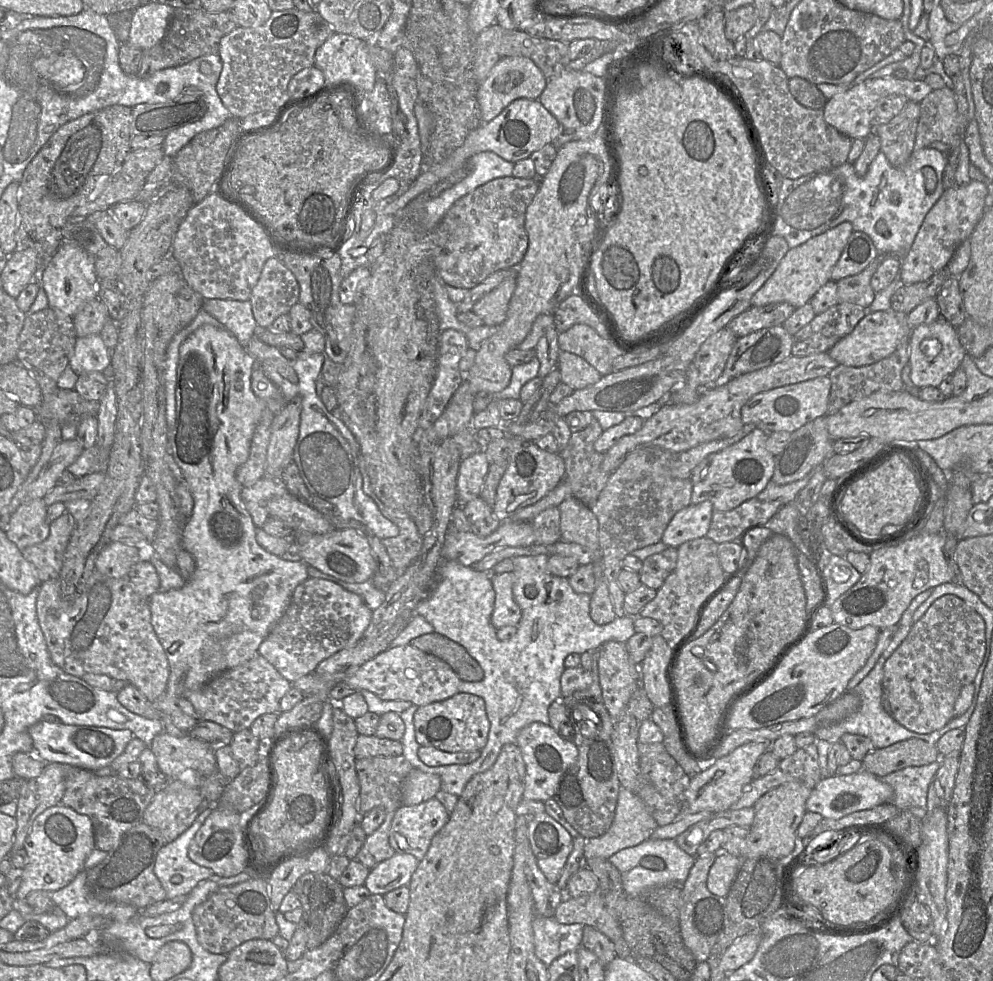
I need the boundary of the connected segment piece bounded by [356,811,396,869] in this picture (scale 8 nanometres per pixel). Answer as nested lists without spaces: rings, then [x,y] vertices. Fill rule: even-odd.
[[[396,811],[386,813],[384,822],[366,840],[359,850],[356,860],[369,869],[391,858],[396,853],[389,842],[389,830]]]

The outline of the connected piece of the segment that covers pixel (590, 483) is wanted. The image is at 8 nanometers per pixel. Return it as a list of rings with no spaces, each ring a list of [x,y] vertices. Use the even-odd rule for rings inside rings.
[[[592,416],[591,422],[586,428],[571,434],[568,445],[559,453],[565,463],[564,482],[570,486],[572,496],[589,508],[598,499],[610,476],[602,470],[605,453],[599,453],[594,448],[594,443],[603,431],[598,420]]]

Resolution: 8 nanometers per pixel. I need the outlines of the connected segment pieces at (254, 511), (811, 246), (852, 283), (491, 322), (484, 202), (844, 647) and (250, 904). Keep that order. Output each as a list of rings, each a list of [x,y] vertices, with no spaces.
[[[263,476],[250,486],[242,488],[241,497],[256,527],[262,527],[270,517],[267,502],[273,497],[290,494],[280,477]]]
[[[842,222],[826,232],[810,238],[800,246],[790,248],[765,284],[753,295],[751,306],[761,307],[787,302],[794,308],[809,303],[817,291],[831,280],[831,272],[853,233],[850,222]]]
[[[879,254],[862,272],[845,277],[837,282],[839,303],[851,303],[868,309],[875,298],[871,278],[879,265],[889,254]]]
[[[509,276],[475,303],[473,312],[482,319],[484,325],[499,327],[505,321],[516,284],[517,277]]]
[[[538,176],[500,177],[477,187],[452,205],[440,223],[440,227],[448,233],[448,241],[442,252],[434,259],[435,270],[446,284],[456,288],[472,289],[498,270],[519,266],[528,249],[526,210],[539,187]]]
[[[837,623],[812,631],[788,654],[771,678],[736,704],[728,723],[727,734],[729,735],[732,730],[760,729],[816,715],[846,692],[850,679],[863,668],[875,649],[879,633],[880,629],[872,625],[861,629],[851,629]]]
[[[254,876],[248,881],[222,887],[192,912],[198,942],[213,954],[228,954],[240,944],[253,940],[272,940],[279,935],[275,912],[271,908],[268,879]]]

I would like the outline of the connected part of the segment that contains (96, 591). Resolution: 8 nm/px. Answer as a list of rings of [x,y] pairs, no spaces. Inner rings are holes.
[[[96,569],[90,574],[82,585],[79,595],[73,600],[65,600],[61,595],[60,581],[58,578],[47,580],[39,585],[39,592],[36,600],[36,614],[39,626],[43,633],[48,652],[52,662],[61,668],[64,672],[82,678],[87,673],[103,674],[111,677],[113,680],[123,680],[137,687],[150,702],[154,702],[159,696],[166,692],[167,681],[169,677],[169,663],[160,644],[156,633],[151,624],[151,611],[149,598],[139,595],[129,585],[128,580],[124,578],[112,578],[101,574]]]

